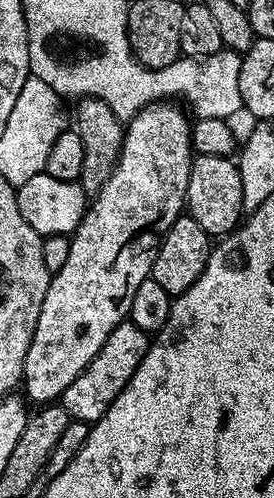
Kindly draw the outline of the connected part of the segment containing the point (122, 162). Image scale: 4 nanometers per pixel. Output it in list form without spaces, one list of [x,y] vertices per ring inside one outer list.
[[[171,103],[151,104],[129,120],[123,133],[123,148],[119,154],[117,165],[109,177],[109,181],[105,181],[105,185],[99,190],[99,194],[90,200],[88,209],[83,215],[83,220],[79,223],[75,234],[70,236],[69,257],[66,259],[65,265],[61,265],[61,269],[57,269],[52,274],[51,284],[45,293],[45,301],[41,301],[41,317],[37,317],[37,329],[33,333],[33,341],[29,345],[29,353],[25,353],[21,391],[24,391],[22,394],[32,404],[34,404],[33,402],[35,402],[35,405],[54,404],[65,393],[65,389],[69,389],[69,385],[73,385],[73,381],[77,381],[77,377],[87,368],[89,361],[93,361],[93,357],[97,357],[101,345],[105,345],[105,341],[112,329],[130,316],[131,306],[133,305],[133,293],[137,293],[137,285],[141,285],[141,281],[149,278],[151,262],[155,260],[155,250],[159,248],[159,242],[162,241],[163,234],[170,229],[173,221],[177,221],[179,216],[184,214],[187,202],[189,173],[191,172],[191,161],[193,158],[193,148],[191,145],[192,124],[189,122],[189,119],[187,123],[186,117],[183,116],[184,108],[182,106],[179,106],[180,108],[175,106],[179,105]]]

